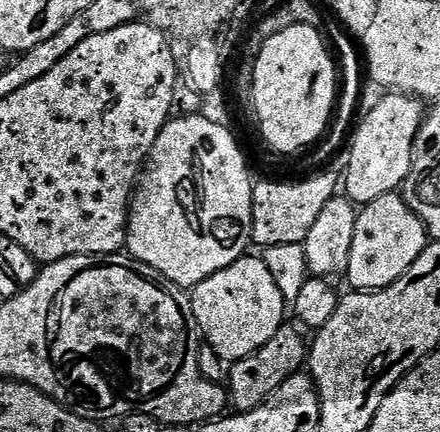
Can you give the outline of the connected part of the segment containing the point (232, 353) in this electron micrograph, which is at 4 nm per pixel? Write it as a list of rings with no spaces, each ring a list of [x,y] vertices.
[[[243,256],[237,258],[228,268],[208,276],[200,285],[193,287],[190,298],[190,310],[194,313],[194,318],[198,321],[198,326],[202,329],[202,334],[206,337],[206,342],[222,358],[227,358],[227,363],[233,364],[239,358],[247,358],[249,354],[255,354],[260,347],[268,344],[272,336],[276,336],[278,329],[283,326],[288,309],[288,303],[282,297],[280,288],[276,288],[276,280],[272,280],[272,272],[263,264],[261,257]]]

